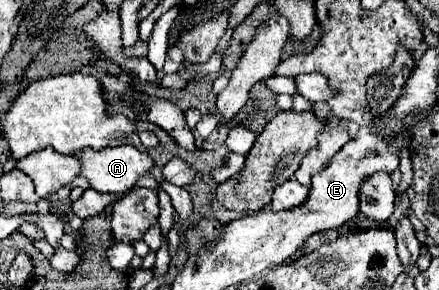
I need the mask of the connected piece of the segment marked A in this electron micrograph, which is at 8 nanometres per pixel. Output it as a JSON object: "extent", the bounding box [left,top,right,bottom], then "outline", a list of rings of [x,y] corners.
{"extent":[78,144,156,194],"outline":[[[122,144],[116,148],[102,148],[102,150],[82,150],[78,154],[80,162],[82,162],[82,176],[88,178],[88,182],[92,184],[94,190],[98,192],[108,192],[108,194],[124,194],[130,188],[136,186],[136,182],[142,176],[150,176],[150,170],[156,168],[156,162],[150,154],[140,152],[138,148],[130,146],[130,144]]]}

